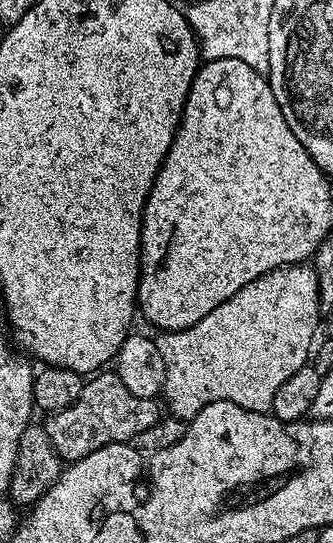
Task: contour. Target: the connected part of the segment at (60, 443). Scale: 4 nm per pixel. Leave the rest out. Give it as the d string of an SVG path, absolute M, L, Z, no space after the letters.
M97 372L86 381L75 404L50 413L43 425L47 436L51 436L57 455L66 463L78 462L83 456L104 446L116 442L132 443L141 432L163 418L163 410L161 412L160 409L157 398L144 398L135 396L135 392L127 392L127 388L123 388L123 380L119 380L115 372Z

